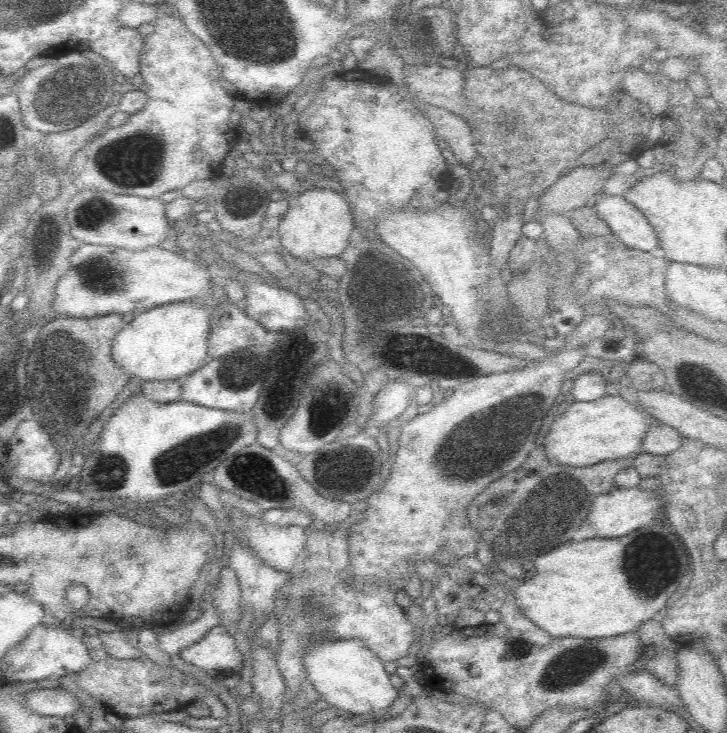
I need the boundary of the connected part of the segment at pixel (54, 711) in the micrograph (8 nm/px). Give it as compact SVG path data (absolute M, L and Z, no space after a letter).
M42 688L26 694L26 706L42 716L70 716L78 708L84 708L76 698L76 692L58 688Z

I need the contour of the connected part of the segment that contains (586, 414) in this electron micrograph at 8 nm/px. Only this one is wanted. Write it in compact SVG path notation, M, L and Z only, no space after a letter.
M602 396L594 402L574 402L566 414L562 414L544 438L546 456L552 464L564 468L588 468L598 462L622 460L638 450L654 456L670 456L680 450L684 438L660 422L650 422L650 416L638 408L638 404L626 402L622 396Z

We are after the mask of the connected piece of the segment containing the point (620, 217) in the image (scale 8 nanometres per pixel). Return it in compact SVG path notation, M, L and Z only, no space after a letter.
M600 196L594 210L610 226L612 234L628 244L628 248L650 252L658 246L650 222L622 196Z

